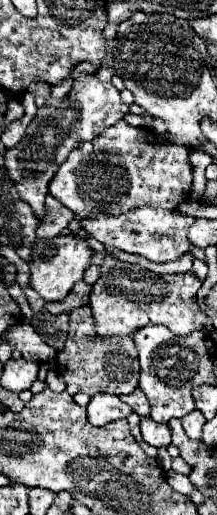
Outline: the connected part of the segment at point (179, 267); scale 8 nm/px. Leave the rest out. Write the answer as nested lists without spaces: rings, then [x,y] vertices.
[[[186,253],[180,261],[170,261],[170,263],[146,263],[146,269],[158,273],[158,275],[164,275],[164,273],[188,273],[192,269],[192,261],[194,261],[194,255],[192,253]]]

